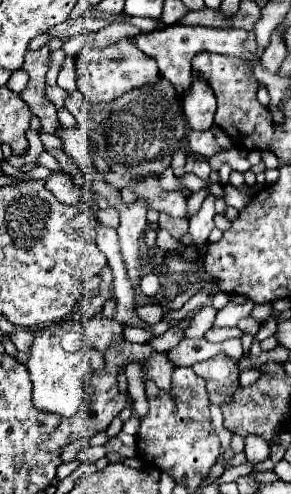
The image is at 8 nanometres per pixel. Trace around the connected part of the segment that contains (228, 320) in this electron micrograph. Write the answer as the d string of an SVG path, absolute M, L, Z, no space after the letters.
M249 300L244 304L235 304L229 302L222 310L220 310L213 323L214 327L236 327L238 321L245 318L245 311L253 308L254 303Z

